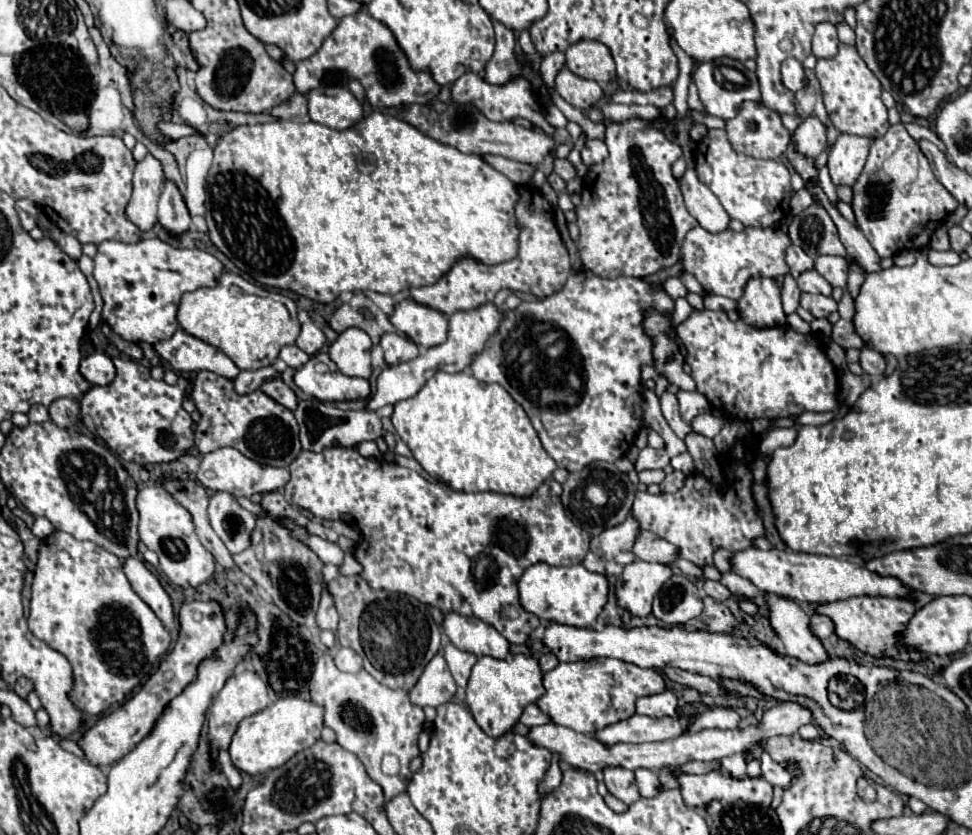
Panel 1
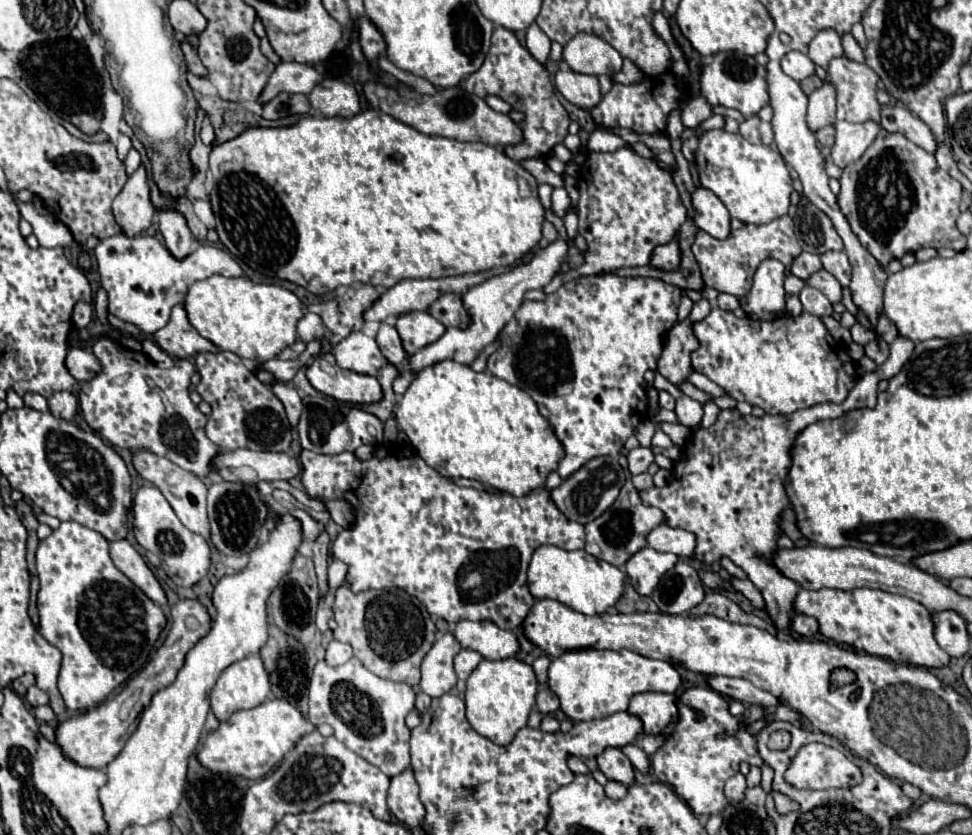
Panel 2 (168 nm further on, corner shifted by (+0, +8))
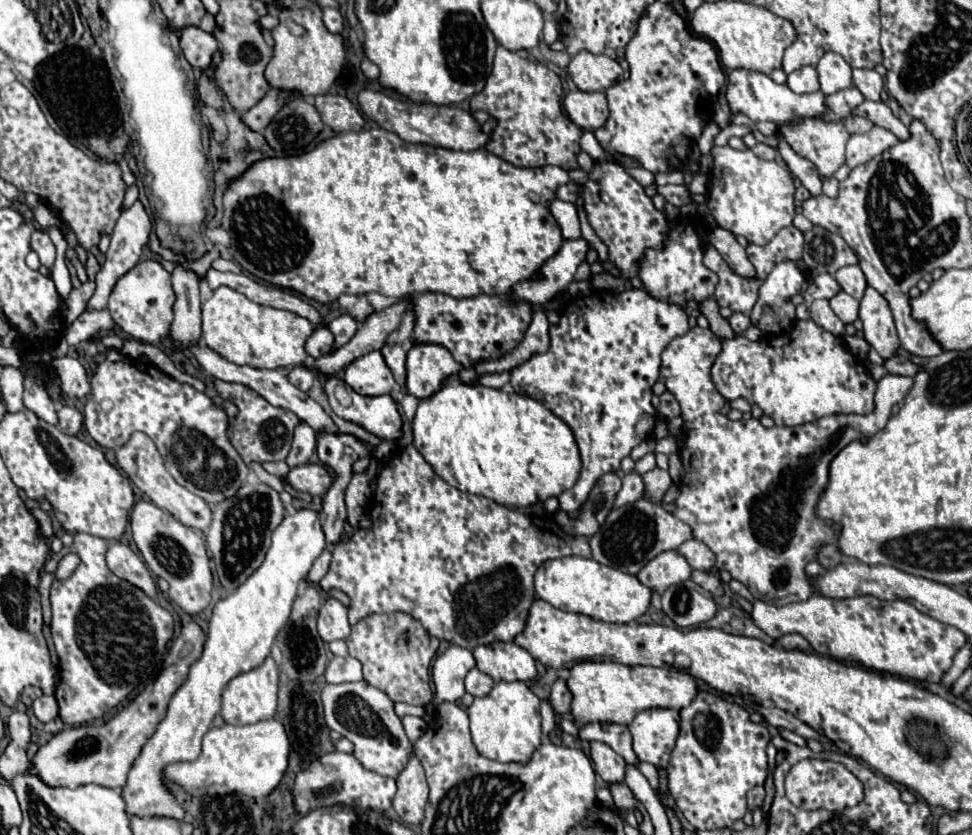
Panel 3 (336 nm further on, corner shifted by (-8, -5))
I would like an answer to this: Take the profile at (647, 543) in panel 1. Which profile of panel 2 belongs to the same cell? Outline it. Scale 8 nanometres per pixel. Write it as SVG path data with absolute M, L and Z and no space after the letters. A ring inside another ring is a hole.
M659 525L647 535L649 547L657 551L671 551L679 557L691 557L695 551L695 535L685 529L673 529L669 525Z

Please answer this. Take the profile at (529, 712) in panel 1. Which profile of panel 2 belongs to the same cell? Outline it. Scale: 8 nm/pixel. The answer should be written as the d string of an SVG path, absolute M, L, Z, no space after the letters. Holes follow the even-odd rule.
M543 685L539 689L539 693L537 693L537 709L543 715L549 715L549 713L553 713L553 711L559 709L559 699L557 699L557 695L547 685Z

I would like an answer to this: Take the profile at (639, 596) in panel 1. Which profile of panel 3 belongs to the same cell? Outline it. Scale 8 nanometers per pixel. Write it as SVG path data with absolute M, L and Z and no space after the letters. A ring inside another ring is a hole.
M675 550L659 554L637 574L641 584L645 584L655 594L663 594L669 586L679 584L689 576L691 576L691 566Z

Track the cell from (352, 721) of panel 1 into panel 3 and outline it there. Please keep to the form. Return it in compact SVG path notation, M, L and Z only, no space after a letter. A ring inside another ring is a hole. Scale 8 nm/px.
M367 680L325 684L321 702L325 708L325 724L353 744L353 756L363 768L389 778L397 778L405 770L413 744L405 734L401 718L395 714L395 702L383 690L371 686Z

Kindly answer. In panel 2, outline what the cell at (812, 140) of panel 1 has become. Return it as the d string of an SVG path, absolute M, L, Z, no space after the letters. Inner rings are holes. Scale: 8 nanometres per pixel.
M827 81L809 95L807 123L809 123L811 131L817 131L825 125L835 123L835 103L837 103L835 87Z

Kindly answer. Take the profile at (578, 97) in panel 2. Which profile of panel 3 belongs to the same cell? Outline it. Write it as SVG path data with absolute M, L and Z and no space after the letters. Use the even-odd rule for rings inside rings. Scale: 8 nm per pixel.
M573 90L563 98L567 116L583 130L597 130L609 118L605 92L581 92Z

